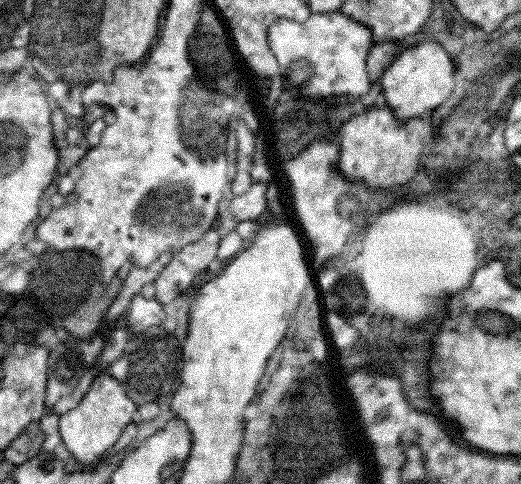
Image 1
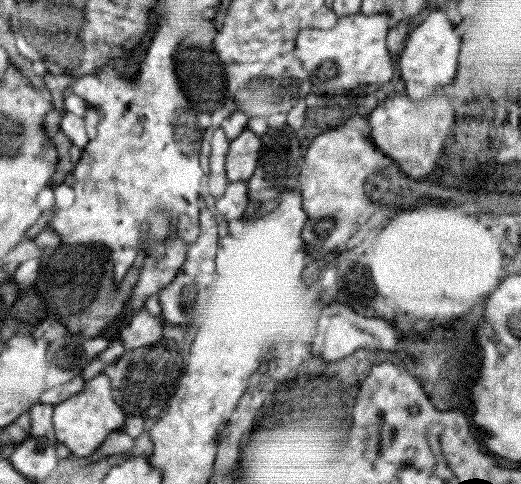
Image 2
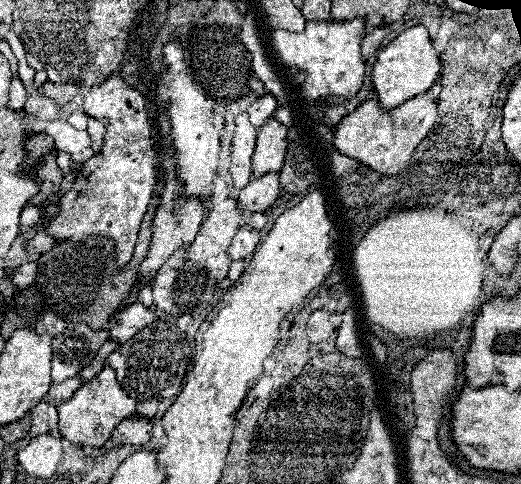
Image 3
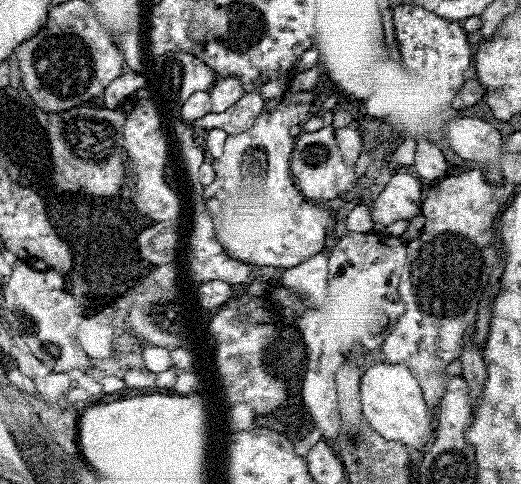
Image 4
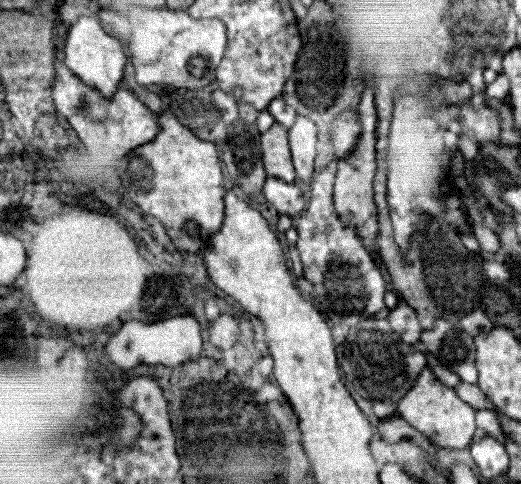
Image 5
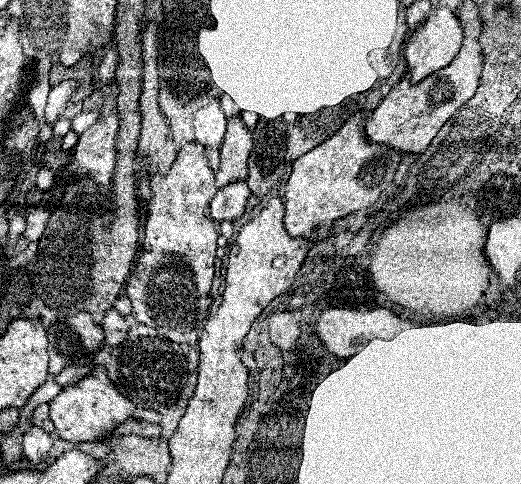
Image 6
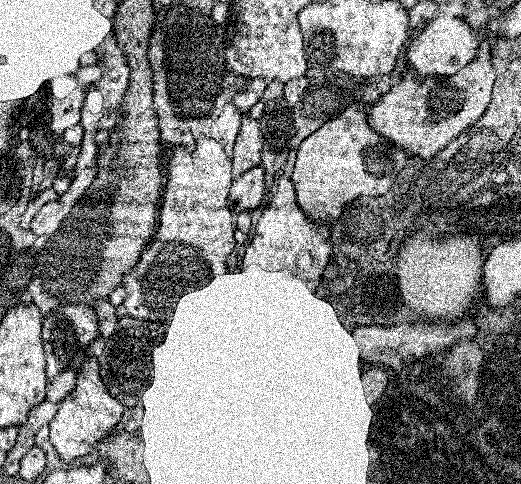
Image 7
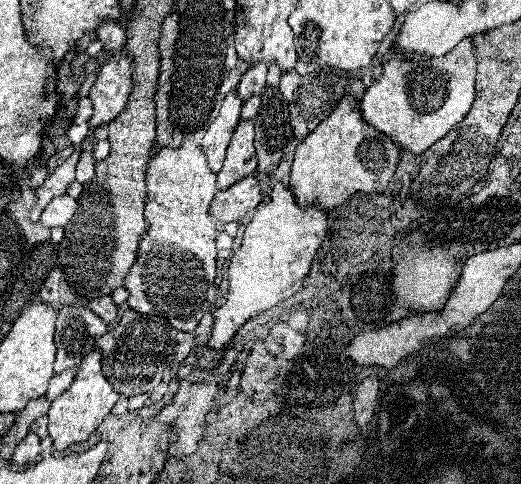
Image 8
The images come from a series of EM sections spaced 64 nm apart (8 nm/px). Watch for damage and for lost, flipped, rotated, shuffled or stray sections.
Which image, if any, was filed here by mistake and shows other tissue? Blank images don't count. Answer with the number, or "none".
4

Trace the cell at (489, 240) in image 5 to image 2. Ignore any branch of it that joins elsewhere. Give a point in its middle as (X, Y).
(45, 240)

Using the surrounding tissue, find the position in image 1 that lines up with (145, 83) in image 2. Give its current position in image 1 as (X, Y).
(155, 77)

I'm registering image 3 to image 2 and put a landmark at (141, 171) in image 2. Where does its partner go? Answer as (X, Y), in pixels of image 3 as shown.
(151, 174)

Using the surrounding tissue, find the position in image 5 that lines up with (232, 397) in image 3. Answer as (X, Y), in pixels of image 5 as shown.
(300, 401)

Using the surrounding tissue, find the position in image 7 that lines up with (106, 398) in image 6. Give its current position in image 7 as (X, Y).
(99, 404)

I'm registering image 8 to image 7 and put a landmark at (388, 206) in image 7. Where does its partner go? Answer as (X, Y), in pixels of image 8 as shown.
(383, 206)

